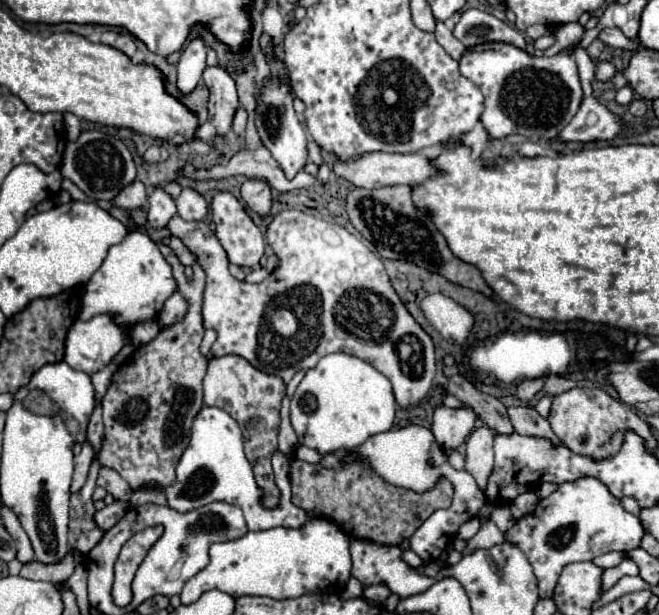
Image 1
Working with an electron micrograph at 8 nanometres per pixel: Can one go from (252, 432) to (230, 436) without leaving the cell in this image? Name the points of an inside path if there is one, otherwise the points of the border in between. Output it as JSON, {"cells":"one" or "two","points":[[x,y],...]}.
{"cells":"two","points":[[204,404],[224,409],[240,425],[244,439],[245,457],[249,460],[257,485],[260,487]]}

